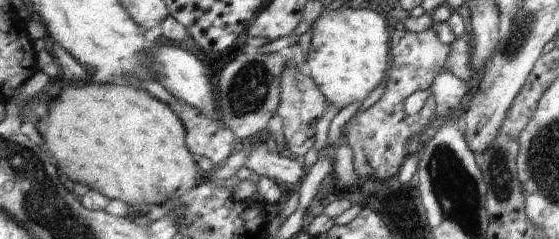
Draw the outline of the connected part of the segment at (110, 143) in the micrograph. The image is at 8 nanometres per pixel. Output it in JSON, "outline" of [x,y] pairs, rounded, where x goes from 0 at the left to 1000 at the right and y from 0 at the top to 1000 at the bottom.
{"outline":[[[166,339],[156,347],[156,356],[134,356],[134,364],[120,372],[109,406],[102,406],[100,389],[100,402],[93,427],[86,431],[86,444],[91,481],[81,506],[73,506],[66,536],[77,569],[82,611],[88,615],[88,632],[95,640],[97,665],[109,690],[111,715],[136,766],[159,774],[163,791],[179,799],[199,833],[213,833],[213,841],[220,841],[220,849],[243,870],[256,866],[256,858],[292,858],[292,849],[302,849],[306,833],[329,833],[329,820],[345,782],[352,782],[360,757],[365,757],[361,711],[352,686],[354,653],[335,607],[335,536],[331,531],[331,515],[327,515],[327,498],[317,481],[315,460],[306,456],[306,444],[299,427],[286,423],[256,368],[225,343],[174,347],[174,339]]]}

